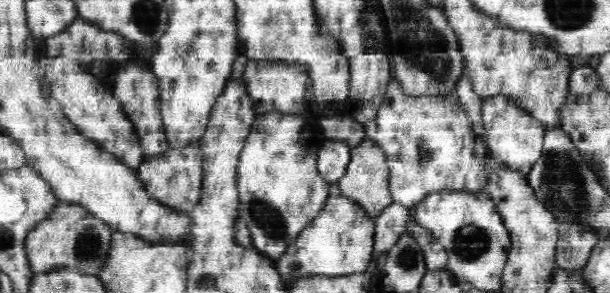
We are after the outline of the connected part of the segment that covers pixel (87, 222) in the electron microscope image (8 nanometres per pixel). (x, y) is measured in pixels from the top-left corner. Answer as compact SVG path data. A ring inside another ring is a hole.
M61 201L57 209L27 235L26 256L31 273L67 270L99 276L107 267L117 228L75 202Z

